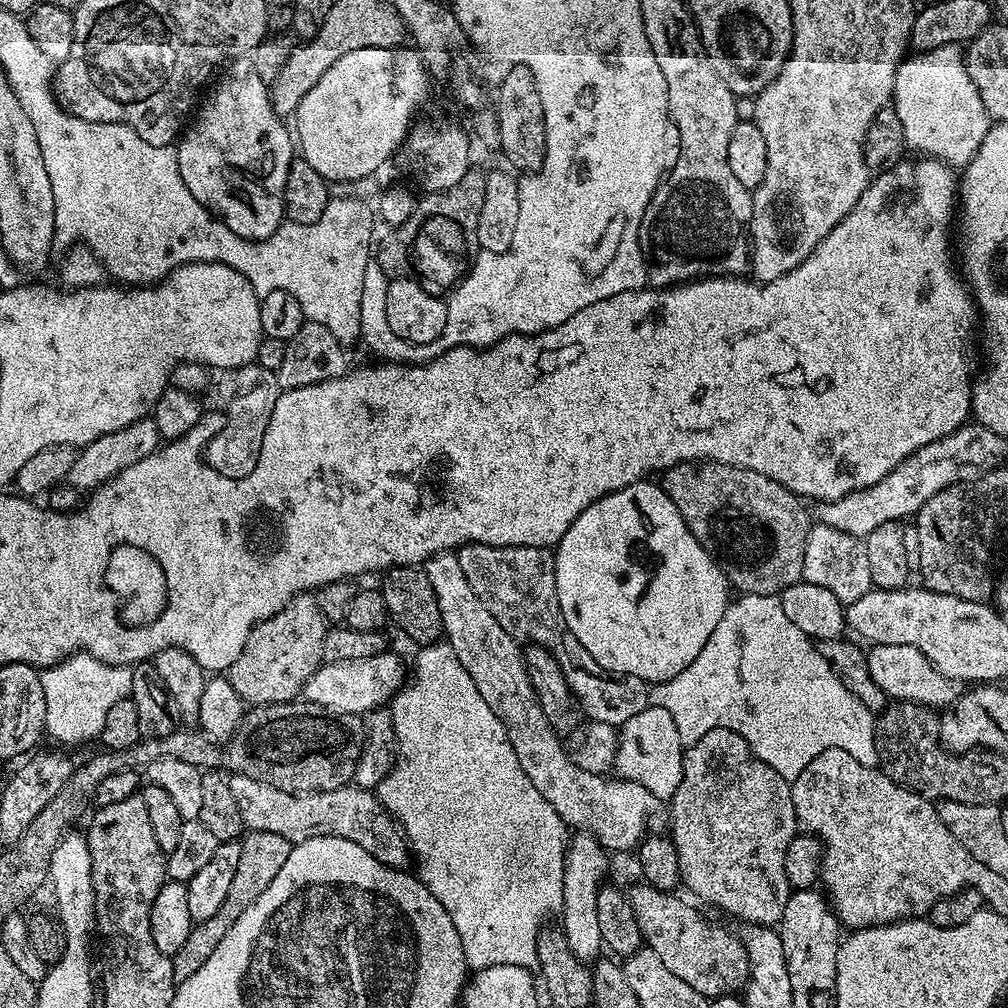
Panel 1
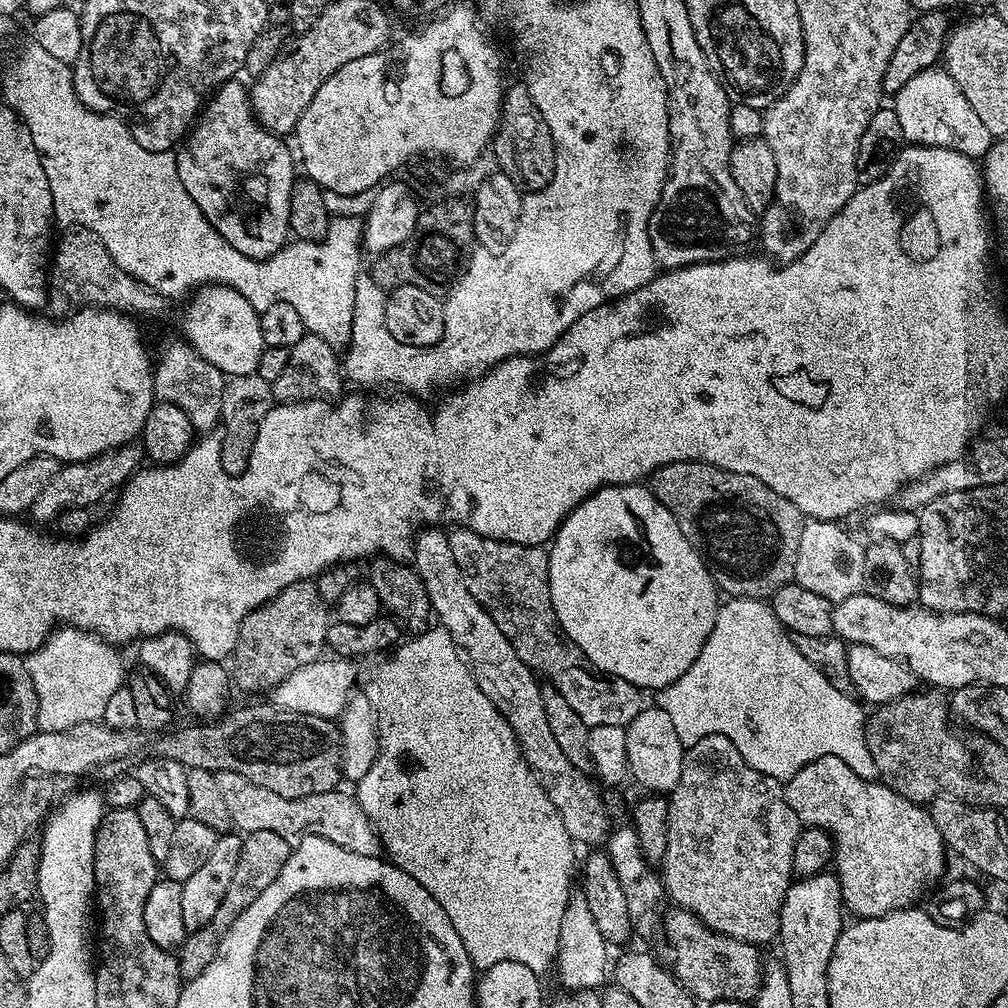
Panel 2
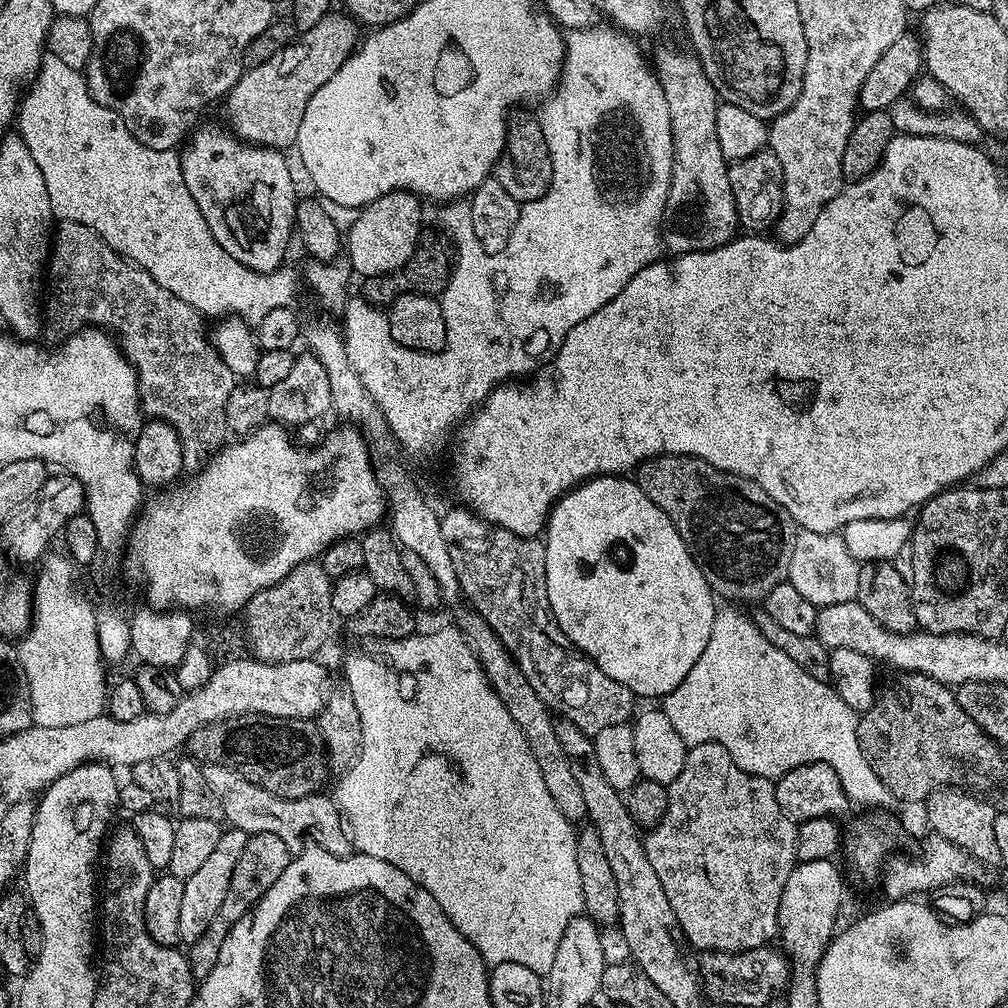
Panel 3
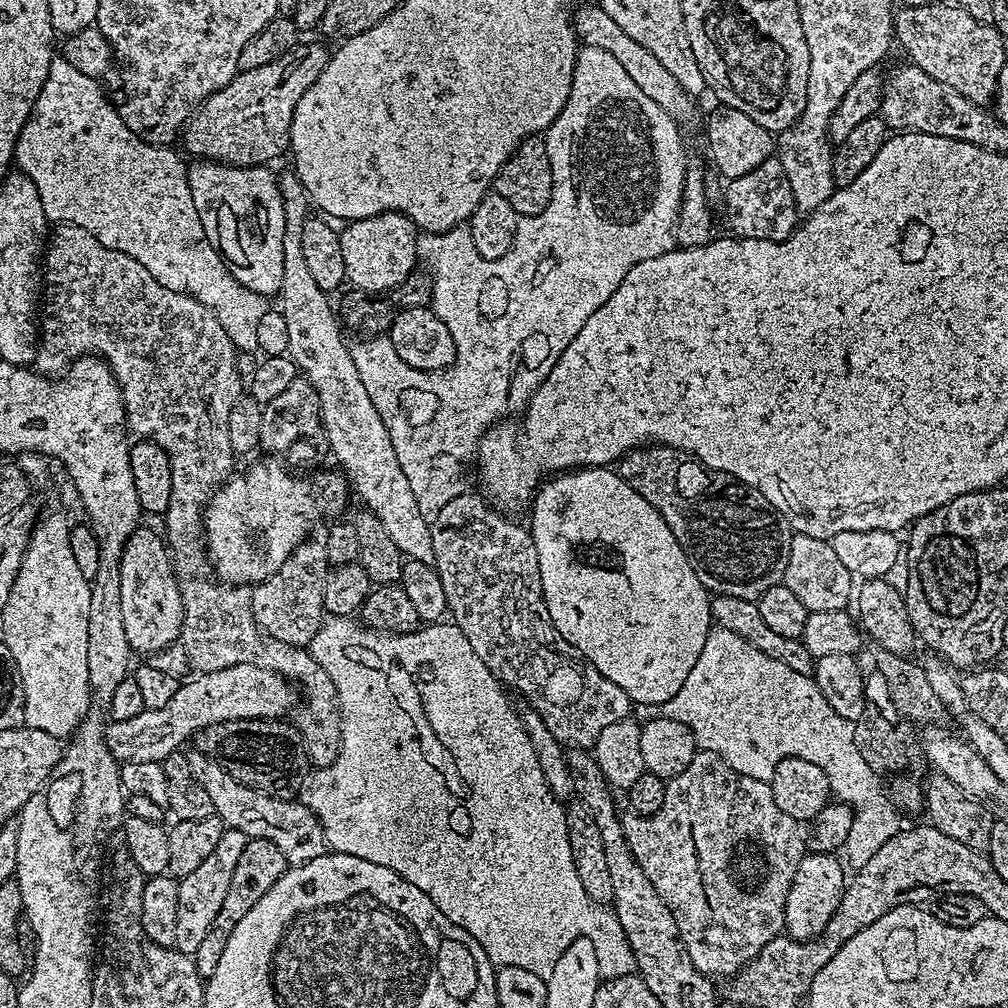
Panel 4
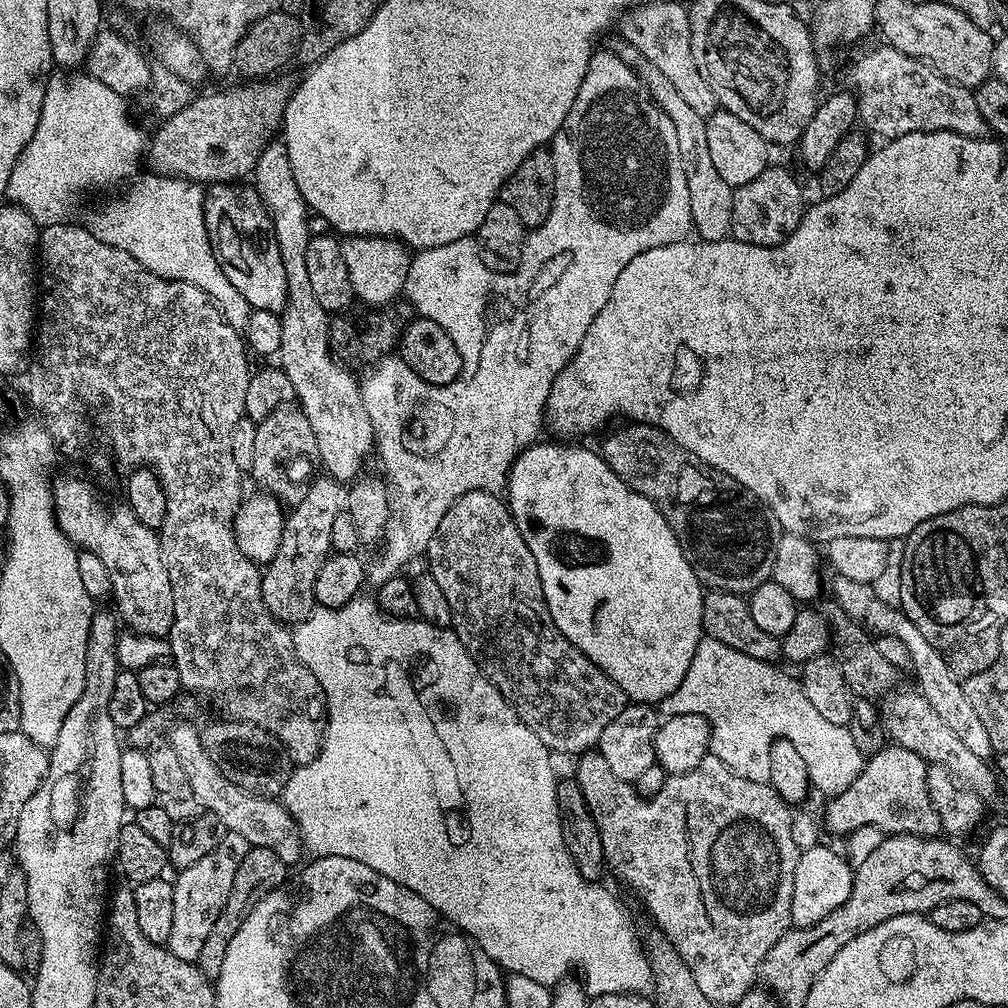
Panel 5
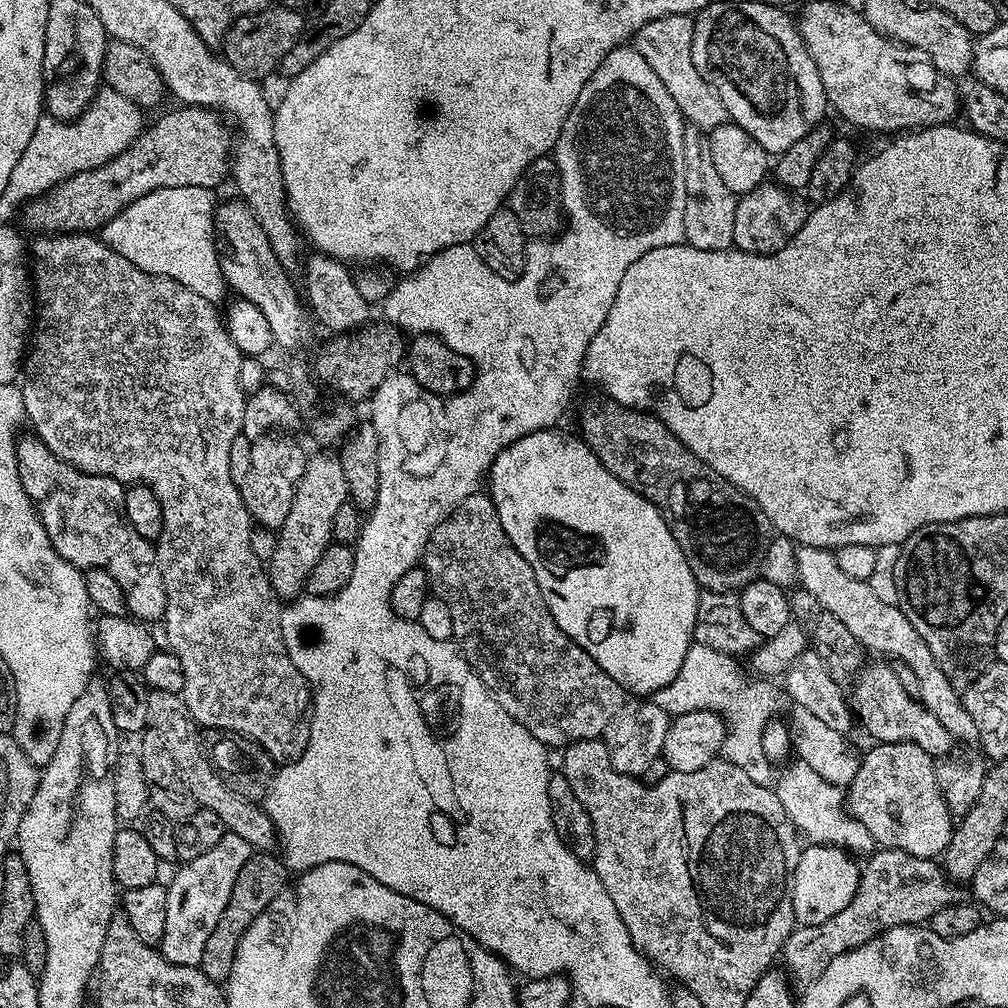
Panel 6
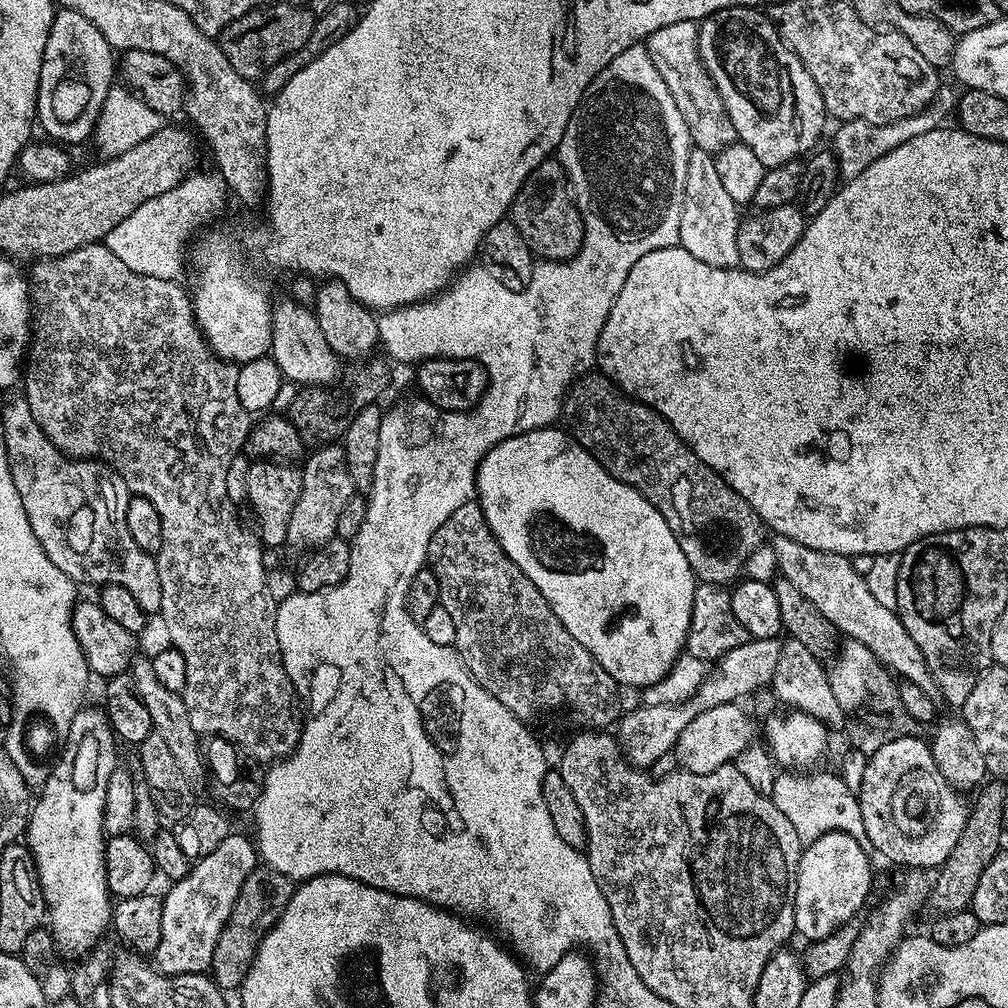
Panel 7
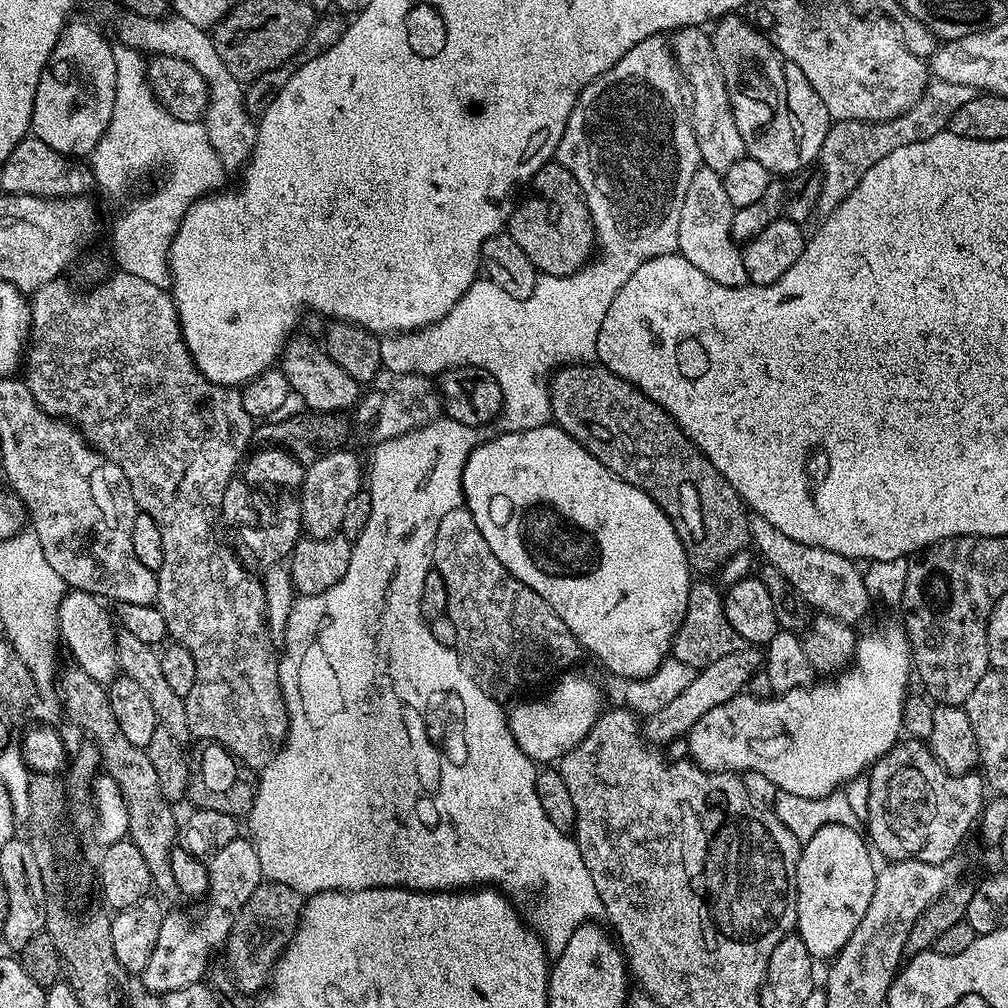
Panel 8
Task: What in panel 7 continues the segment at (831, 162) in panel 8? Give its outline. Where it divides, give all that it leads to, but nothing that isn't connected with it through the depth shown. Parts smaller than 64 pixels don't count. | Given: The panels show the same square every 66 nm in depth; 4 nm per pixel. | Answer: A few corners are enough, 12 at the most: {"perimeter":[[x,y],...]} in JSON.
{"perimeter":[[941,86],[898,122],[843,121],[830,145],[845,181],[941,127],[958,92]]}

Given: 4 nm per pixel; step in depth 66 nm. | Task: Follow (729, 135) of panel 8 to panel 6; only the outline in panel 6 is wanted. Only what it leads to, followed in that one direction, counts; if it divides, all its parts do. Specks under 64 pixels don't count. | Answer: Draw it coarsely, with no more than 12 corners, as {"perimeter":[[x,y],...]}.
{"perimeter":[[691,15],[646,22],[634,46],[685,121],[728,120],[698,74]]}

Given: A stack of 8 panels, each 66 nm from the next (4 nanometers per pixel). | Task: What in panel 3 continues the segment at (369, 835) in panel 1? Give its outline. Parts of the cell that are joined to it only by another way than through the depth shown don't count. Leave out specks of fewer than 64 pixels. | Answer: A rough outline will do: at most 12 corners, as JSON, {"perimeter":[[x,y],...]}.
{"perimeter":[[204,764],[223,819],[278,834],[293,854],[304,836],[335,856],[350,836],[335,799],[287,800],[221,764]]}

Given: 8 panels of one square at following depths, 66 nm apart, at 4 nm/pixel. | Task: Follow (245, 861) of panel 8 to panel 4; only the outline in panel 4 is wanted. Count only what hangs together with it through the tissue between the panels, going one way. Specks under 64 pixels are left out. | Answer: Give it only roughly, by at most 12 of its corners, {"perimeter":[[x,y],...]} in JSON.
{"perimeter":[[225,827],[179,881],[177,952],[195,957],[250,837]]}

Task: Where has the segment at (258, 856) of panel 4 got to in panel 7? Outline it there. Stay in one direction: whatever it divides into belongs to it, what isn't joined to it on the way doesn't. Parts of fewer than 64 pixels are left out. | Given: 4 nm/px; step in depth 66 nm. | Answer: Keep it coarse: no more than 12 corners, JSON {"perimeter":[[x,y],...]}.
{"perimeter":[[258,866],[242,882],[210,975],[239,989],[293,881]]}

